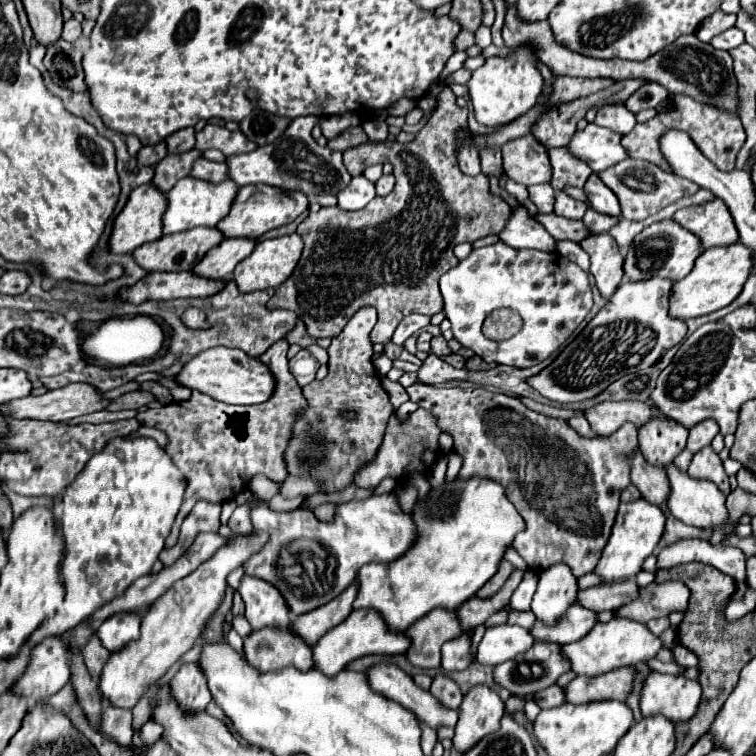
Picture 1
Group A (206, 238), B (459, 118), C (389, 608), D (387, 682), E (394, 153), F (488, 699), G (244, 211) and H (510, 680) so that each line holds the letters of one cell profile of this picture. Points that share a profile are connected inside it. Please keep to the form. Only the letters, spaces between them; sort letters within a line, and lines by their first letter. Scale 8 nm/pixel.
A
B E
C
D
F
G
H

